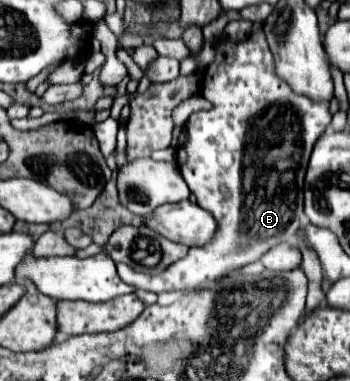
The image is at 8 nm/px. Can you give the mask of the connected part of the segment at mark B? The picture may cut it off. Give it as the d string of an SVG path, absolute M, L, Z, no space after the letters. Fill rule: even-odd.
M263 30L253 32L247 40L233 42L219 38L215 44L215 60L205 68L201 96L213 104L211 110L193 112L185 124L187 140L177 148L177 164L189 186L197 196L197 204L213 214L219 222L219 234L201 248L189 248L187 258L167 266L159 274L143 274L127 264L117 264L117 274L123 282L139 286L149 292L193 292L205 280L213 282L231 270L259 260L271 246L287 242L301 228L303 216L303 178L315 140L331 124L329 102L311 100L297 94L275 72L275 60L267 46Z

